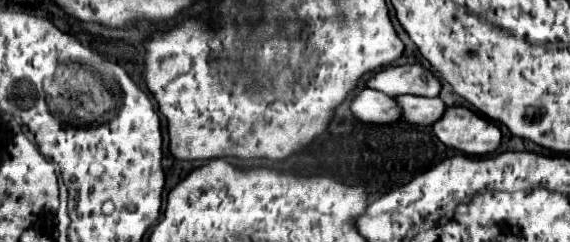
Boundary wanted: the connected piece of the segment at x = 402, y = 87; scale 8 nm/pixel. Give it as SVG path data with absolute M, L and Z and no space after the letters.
M417 64L409 66L389 66L379 72L373 72L367 80L367 88L381 90L387 96L439 96L439 80L425 68Z

